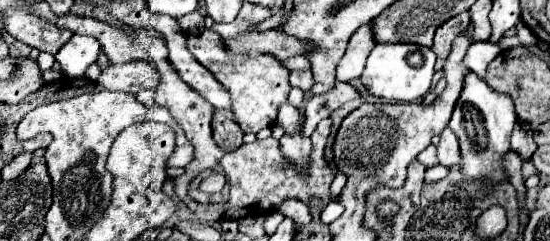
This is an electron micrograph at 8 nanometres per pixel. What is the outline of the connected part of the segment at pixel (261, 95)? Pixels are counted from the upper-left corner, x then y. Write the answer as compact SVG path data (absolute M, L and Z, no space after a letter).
M205 30L203 34L189 36L189 52L195 56L199 64L203 64L217 82L231 94L231 112L235 114L235 122L239 128L249 132L259 132L261 128L267 128L277 118L279 104L287 102L287 94L291 90L287 74L289 70L281 66L281 62L273 56L249 56L249 54L231 54L225 46L221 46L221 36L215 32Z

